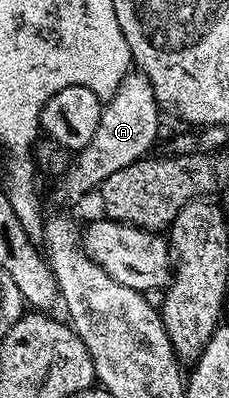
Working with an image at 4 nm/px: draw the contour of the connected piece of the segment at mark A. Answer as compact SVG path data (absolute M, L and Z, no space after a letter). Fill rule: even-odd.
M140 73L126 75L121 88L102 106L95 137L91 137L88 145L72 156L73 164L66 169L65 176L61 179L62 197L81 199L88 191L96 192L102 181L111 177L111 173L146 158L152 152L149 150L157 139L160 114L162 112L159 110L153 86L149 84L147 77Z

